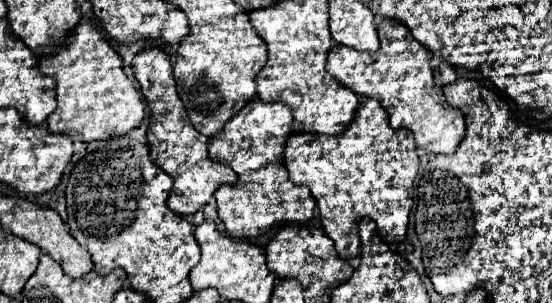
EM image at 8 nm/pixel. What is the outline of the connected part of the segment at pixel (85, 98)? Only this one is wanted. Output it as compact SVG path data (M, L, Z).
M88 20L80 22L74 30L74 34L68 38L64 46L56 50L54 56L46 56L40 60L40 70L48 76L54 76L58 86L56 86L56 110L48 116L48 128L52 132L64 132L70 136L78 136L82 142L106 142L114 140L118 136L124 136L132 128L136 128L142 118L144 118L144 104L140 100L140 94L128 80L128 76L122 70L122 58L120 54L108 44L104 34Z

